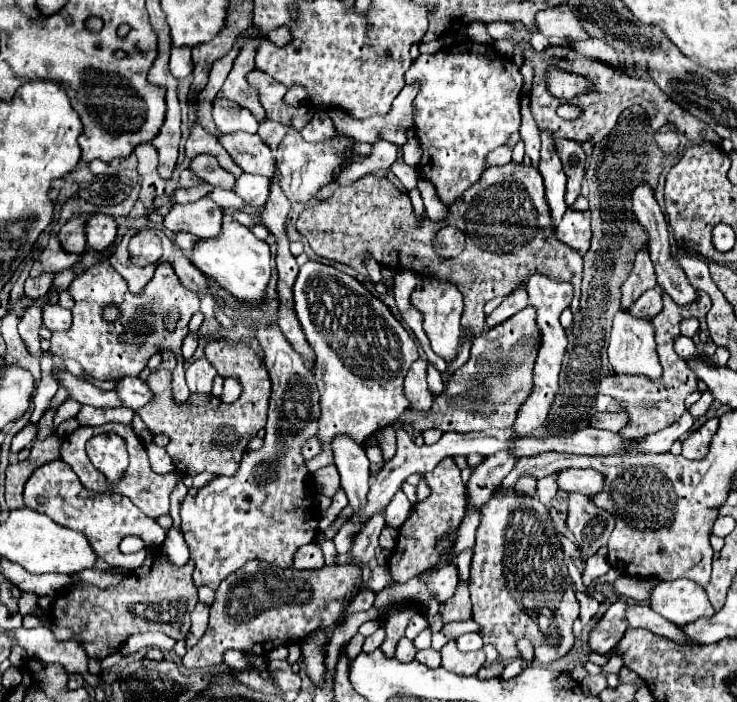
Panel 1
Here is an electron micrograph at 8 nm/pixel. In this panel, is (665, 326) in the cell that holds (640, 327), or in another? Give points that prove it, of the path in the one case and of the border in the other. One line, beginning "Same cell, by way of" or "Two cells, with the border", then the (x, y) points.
Two cells, with the border (613, 372), (645, 375), (653, 380), (658, 380), (659, 376), (662, 376), (662, 366), (660, 365), (655, 340), (655, 327), (651, 322), (651, 316)

